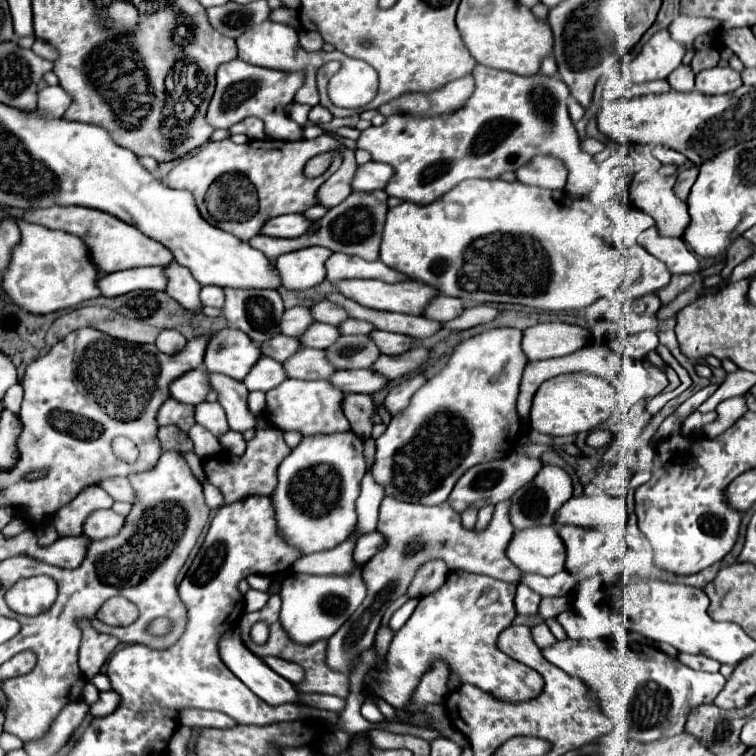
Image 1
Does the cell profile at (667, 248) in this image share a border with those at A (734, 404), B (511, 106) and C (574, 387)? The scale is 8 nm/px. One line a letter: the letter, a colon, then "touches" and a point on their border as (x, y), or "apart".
A: apart
B: apart
C: apart

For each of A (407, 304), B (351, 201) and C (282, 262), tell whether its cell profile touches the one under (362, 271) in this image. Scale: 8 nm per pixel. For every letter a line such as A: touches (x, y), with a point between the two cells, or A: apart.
A: touches (372, 278)
B: touches (356, 255)
C: touches (325, 266)

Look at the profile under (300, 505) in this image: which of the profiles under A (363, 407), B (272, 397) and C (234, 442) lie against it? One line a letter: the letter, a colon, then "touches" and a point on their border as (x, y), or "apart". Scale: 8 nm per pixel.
A: touches (356, 433)
B: touches (326, 434)
C: apart

